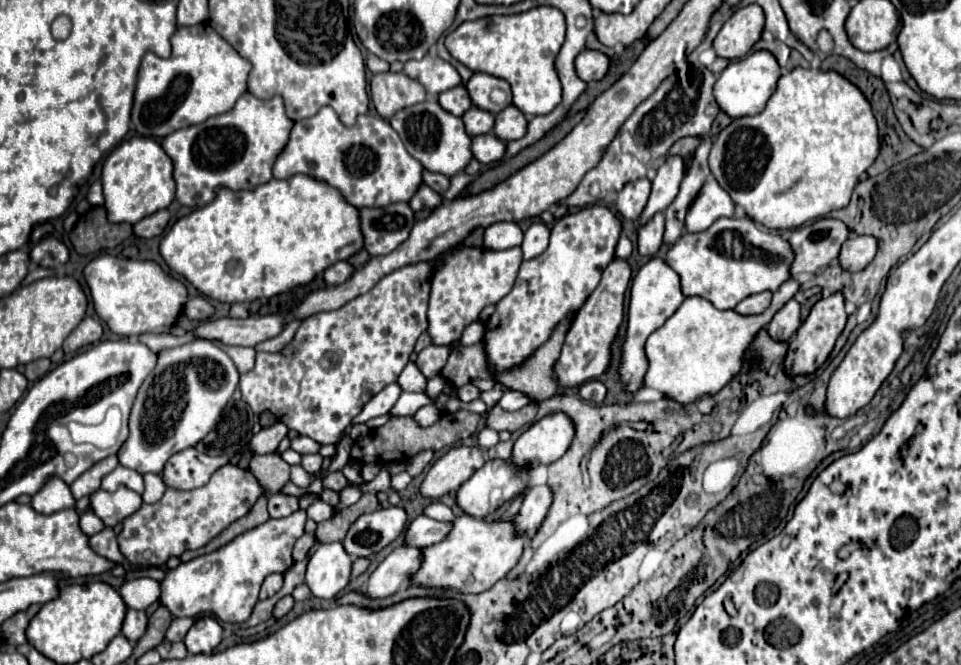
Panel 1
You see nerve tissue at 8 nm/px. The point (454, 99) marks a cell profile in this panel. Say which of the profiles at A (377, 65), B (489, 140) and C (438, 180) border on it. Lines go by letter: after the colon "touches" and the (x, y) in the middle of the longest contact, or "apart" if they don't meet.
A: apart
B: apart
C: apart

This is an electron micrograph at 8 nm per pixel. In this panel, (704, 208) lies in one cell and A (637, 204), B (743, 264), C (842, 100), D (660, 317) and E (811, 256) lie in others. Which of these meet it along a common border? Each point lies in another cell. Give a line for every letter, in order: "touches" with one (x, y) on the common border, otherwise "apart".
A: apart
B: touches (711, 224)
C: touches (725, 190)
D: apart
E: apart

